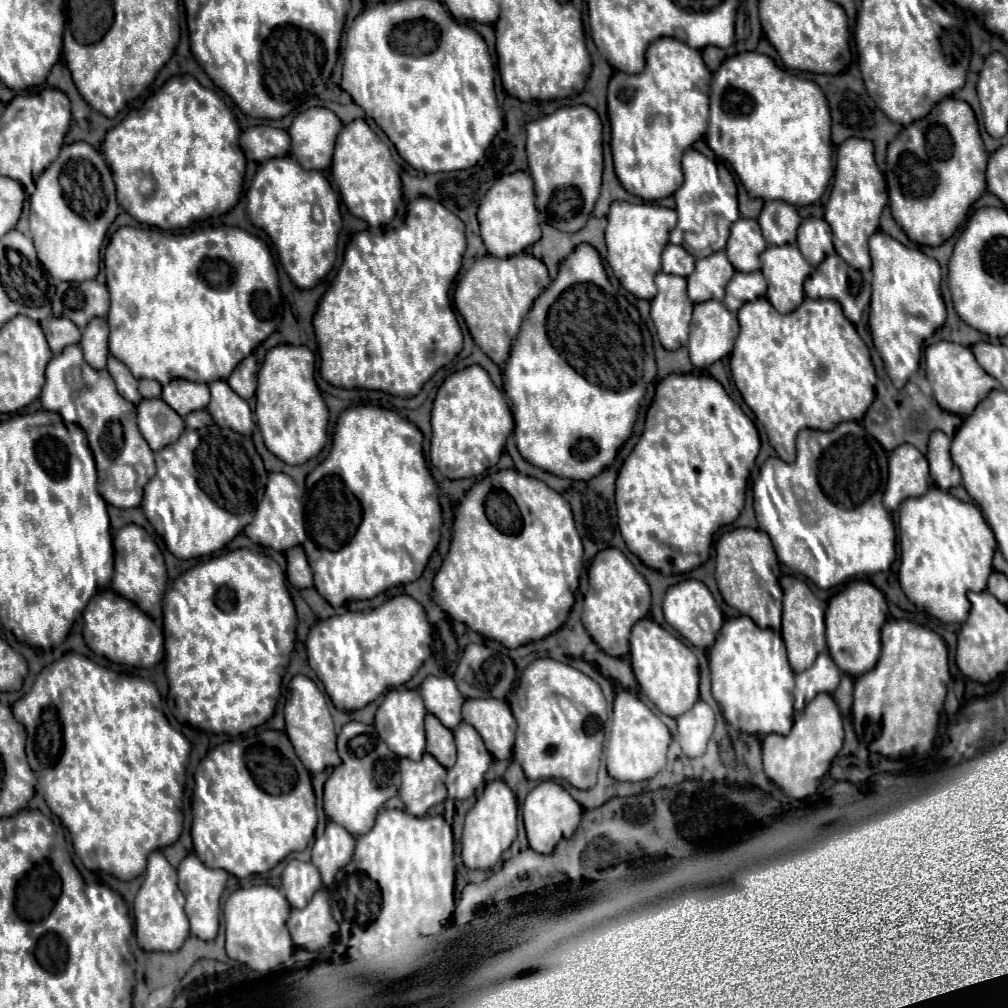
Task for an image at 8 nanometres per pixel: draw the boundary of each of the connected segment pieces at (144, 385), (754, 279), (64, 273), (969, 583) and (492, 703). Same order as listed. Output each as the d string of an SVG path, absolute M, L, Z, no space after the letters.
M140 380L142 398L160 398L160 384L156 380Z
M736 272L725 289L724 304L728 310L737 312L750 300L766 296L766 280L762 272Z
M86 142L64 146L60 156L36 180L36 192L30 196L30 236L38 260L50 276L58 282L96 278L104 236L118 210L112 174L102 154Z
M932 486L924 496L900 504L900 546L898 578L908 600L946 624L962 624L970 608L966 592L986 590L986 580L992 574L996 538L982 512Z
M466 700L462 708L466 724L480 732L488 752L496 760L512 756L516 736L516 720L505 700Z

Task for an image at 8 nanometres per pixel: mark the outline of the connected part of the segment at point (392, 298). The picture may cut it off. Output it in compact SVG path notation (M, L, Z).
M426 196L408 204L408 216L395 230L385 230L379 236L370 230L354 234L344 252L338 276L322 296L314 316L320 346L320 376L340 388L382 390L404 398L418 394L434 372L452 362L462 350L462 332L448 292L462 266L464 250L464 222L440 202Z

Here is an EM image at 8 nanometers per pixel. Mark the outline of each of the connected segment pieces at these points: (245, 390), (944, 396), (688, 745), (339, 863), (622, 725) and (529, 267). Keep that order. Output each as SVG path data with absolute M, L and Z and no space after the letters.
M246 356L232 372L232 376L228 378L230 388L242 396L244 400L250 400L254 396L256 390L256 372L258 372L258 364L254 360L254 356Z
M944 340L926 348L926 378L934 390L934 398L938 400L940 408L958 414L962 418L970 416L976 404L984 400L984 396L990 390L1000 388L1000 382L988 376L988 372L984 372L984 368L976 364L976 358L972 356L970 348L956 342L944 342Z
M698 700L692 710L682 714L678 720L678 740L682 752L688 758L698 758L706 752L706 744L714 732L714 712L712 708Z
M328 822L324 836L318 838L312 846L312 864L316 864L324 886L330 886L334 882L336 872L352 860L352 852L354 852L352 834L344 826Z
M622 690L614 700L614 722L606 746L608 774L620 782L642 782L654 778L666 764L666 750L672 736L664 722L634 694Z
M518 254L504 260L494 256L484 256L476 260L470 266L470 270L462 274L454 292L456 308L464 316L474 342L498 366L502 366L508 360L510 346L520 330L524 316L528 314L536 296L540 296L540 292L544 292L548 284L550 284L550 276L546 266L530 254Z

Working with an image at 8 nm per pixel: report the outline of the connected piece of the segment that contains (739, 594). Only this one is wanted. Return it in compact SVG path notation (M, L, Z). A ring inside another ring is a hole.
M736 528L722 534L716 546L716 582L724 602L736 608L740 614L750 616L756 626L779 632L783 591L779 583L773 580L772 570L772 564L777 561L770 537L759 529ZM765 580L768 582L764 584Z

